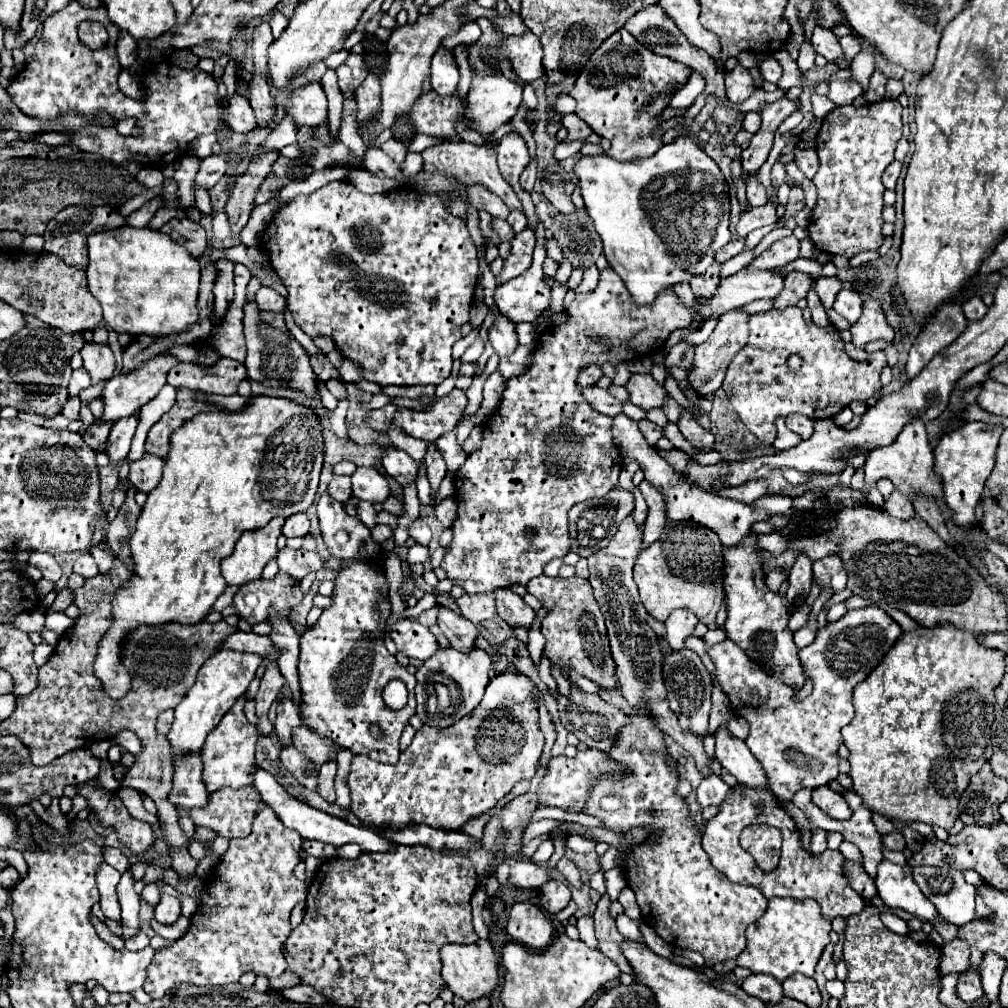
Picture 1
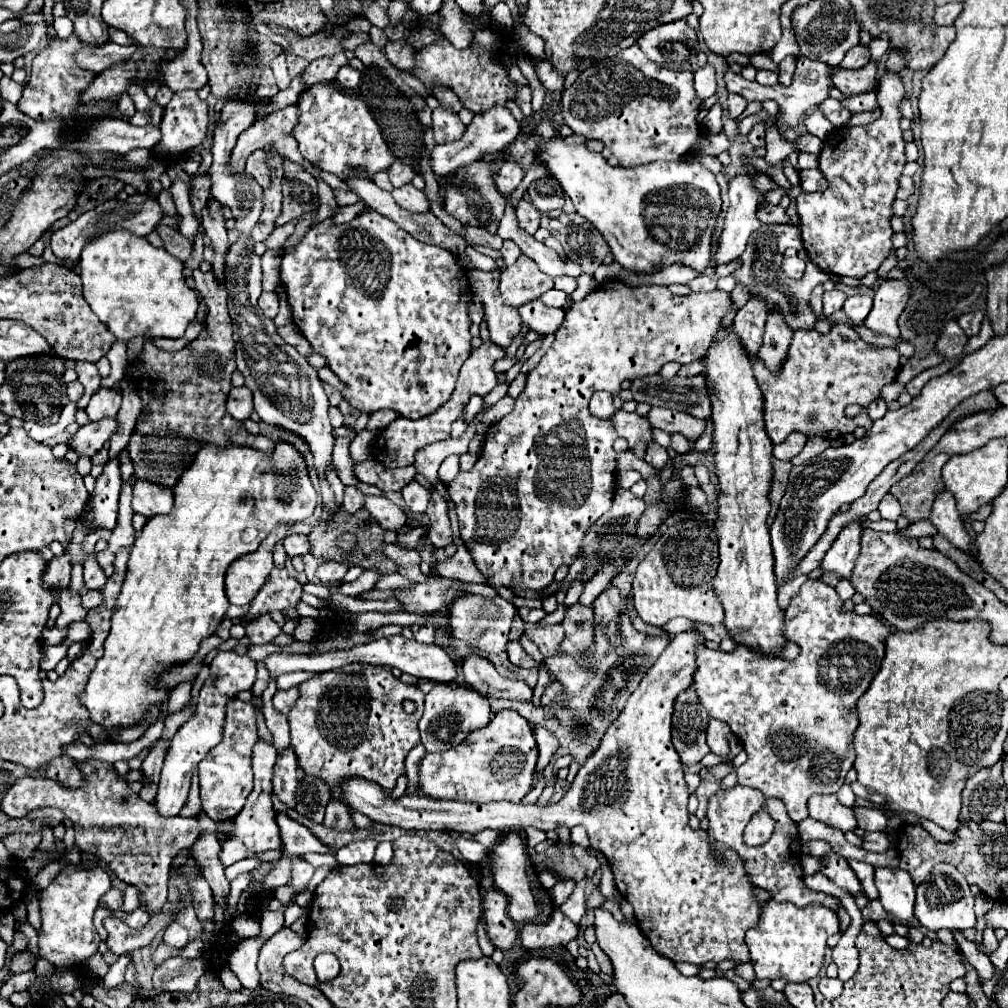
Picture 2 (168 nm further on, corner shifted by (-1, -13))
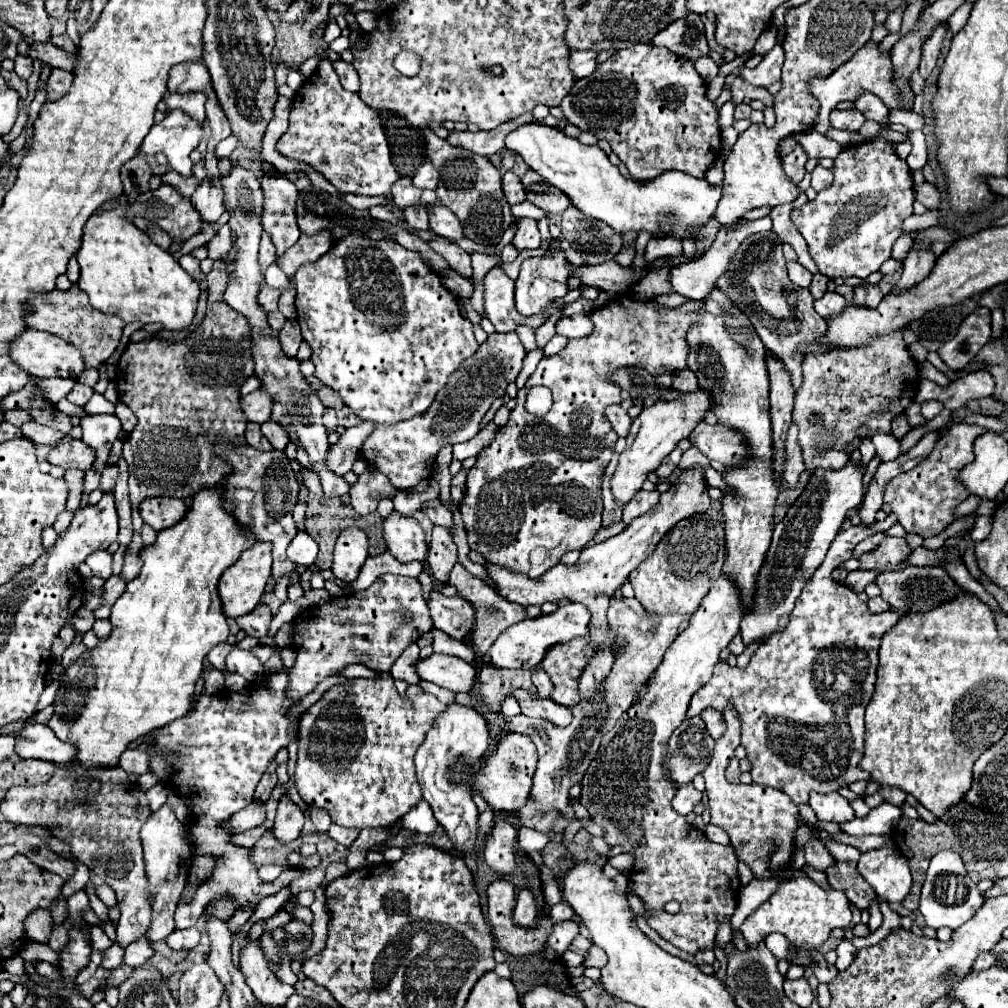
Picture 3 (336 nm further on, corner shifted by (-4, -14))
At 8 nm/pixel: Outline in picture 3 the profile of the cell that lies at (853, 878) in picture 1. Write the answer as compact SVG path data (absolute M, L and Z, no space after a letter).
M812 838L806 844L804 854L806 854L806 864L812 866L814 870L820 870L820 872L826 872L832 864L836 864L836 858L828 852L828 848L818 838Z

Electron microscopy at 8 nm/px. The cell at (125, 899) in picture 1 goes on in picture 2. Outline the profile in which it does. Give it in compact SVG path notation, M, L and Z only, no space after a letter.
M121 955L117 959L117 963L113 963L107 971L107 975L103 977L103 985L105 987L121 987L121 983L125 983L125 971L127 971L127 963L129 963L129 955Z

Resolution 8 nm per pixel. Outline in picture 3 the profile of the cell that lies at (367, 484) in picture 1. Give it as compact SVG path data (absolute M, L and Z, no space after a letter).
M392 510L392 514L384 518L384 540L388 552L400 562L422 562L426 558L426 536L418 520L412 516L402 516L400 512Z

